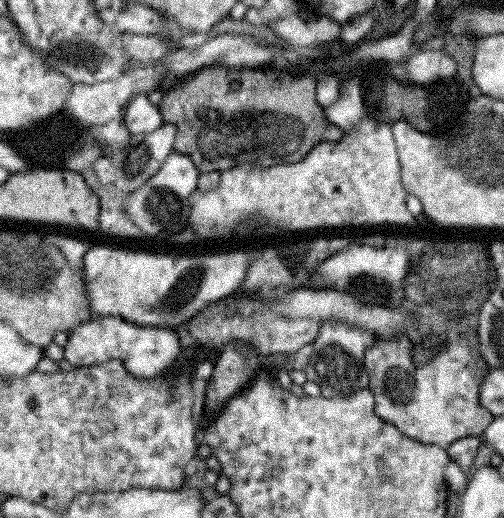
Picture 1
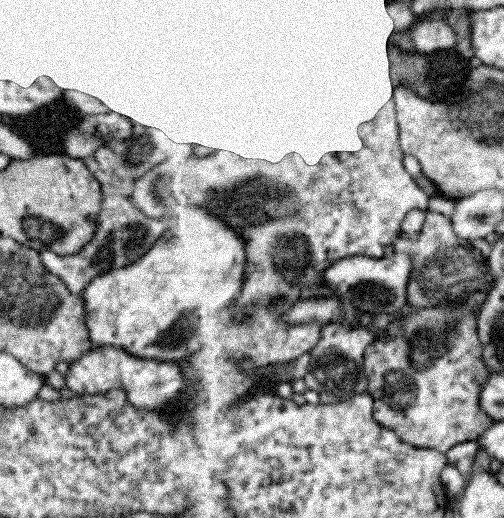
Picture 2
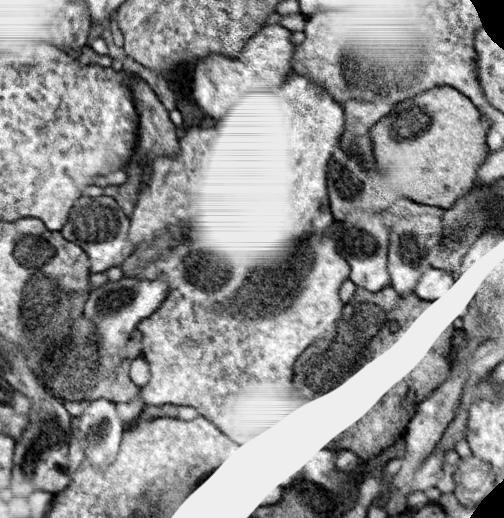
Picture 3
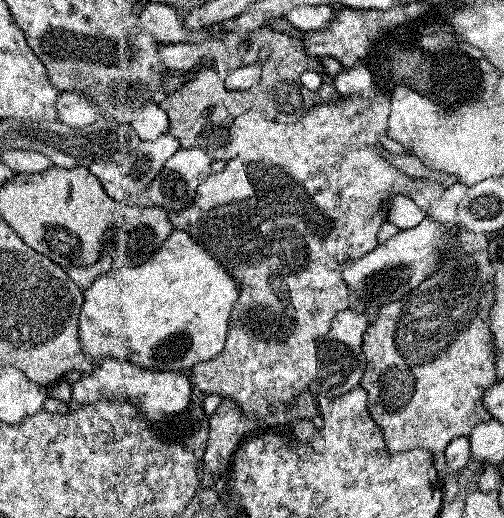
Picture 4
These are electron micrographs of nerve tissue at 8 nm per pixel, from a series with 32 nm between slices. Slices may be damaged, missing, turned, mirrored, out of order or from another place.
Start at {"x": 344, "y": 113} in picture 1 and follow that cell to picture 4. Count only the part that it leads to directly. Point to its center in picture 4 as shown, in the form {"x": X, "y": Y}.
{"x": 358, "y": 82}

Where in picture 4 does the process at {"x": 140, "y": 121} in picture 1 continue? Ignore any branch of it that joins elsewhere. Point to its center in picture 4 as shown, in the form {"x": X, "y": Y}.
{"x": 153, "y": 123}

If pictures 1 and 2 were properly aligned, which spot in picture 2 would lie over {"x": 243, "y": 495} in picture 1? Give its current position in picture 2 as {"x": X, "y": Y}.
{"x": 241, "y": 499}

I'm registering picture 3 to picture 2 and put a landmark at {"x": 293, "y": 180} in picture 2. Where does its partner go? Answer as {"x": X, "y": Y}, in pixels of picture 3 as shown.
{"x": 259, "y": 323}

